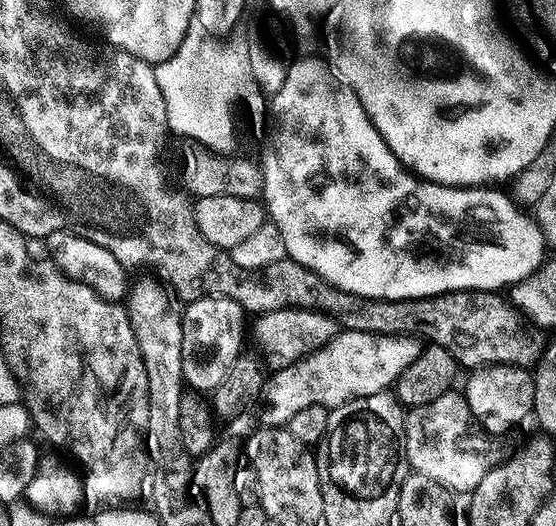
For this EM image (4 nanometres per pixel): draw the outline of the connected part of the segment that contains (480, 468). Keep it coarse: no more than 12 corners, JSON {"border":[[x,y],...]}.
{"border":[[456,390],[406,414],[413,473],[473,493],[504,460]]}

